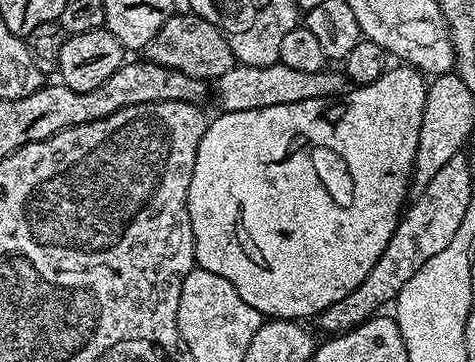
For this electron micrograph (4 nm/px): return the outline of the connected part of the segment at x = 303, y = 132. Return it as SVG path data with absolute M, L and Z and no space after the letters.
M404 63L398 64L396 67L398 69L393 69L393 67L386 68L385 74L379 79L375 79L375 83L350 88L348 92L338 96L336 99L320 97L319 99L303 99L299 103L287 103L279 107L259 107L251 111L235 111L234 113L222 112L220 114L221 117L215 118L214 121L212 118L206 124L205 134L199 143L199 151L195 155L195 171L191 175L191 187L189 188L189 214L191 215L191 227L193 228L193 238L195 239L195 261L200 268L211 271L215 275L223 275L223 279L227 279L227 283L231 283L231 287L235 287L235 291L239 291L240 297L246 303L251 303L251 307L255 307L255 311L259 311L266 318L306 319L305 317L309 317L309 319L313 319L327 307L347 299L347 295L351 291L355 291L355 287L359 287L359 283L363 283L363 279L367 279L367 275L371 275L371 271L379 263L383 251L387 251L387 243L395 236L395 227L401 222L401 214L406 208L407 198L411 193L415 147L419 147L419 127L423 123L423 103L425 102L425 91L427 88L426 78L418 70Z

